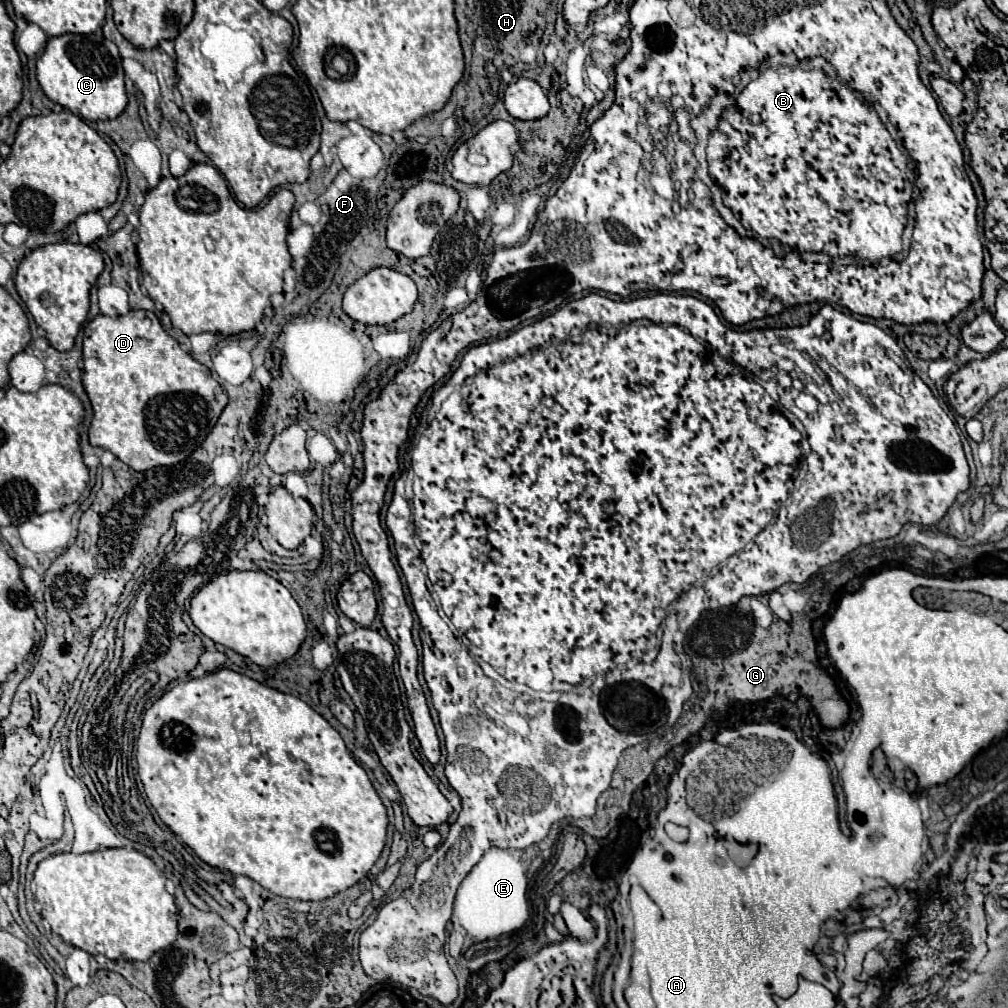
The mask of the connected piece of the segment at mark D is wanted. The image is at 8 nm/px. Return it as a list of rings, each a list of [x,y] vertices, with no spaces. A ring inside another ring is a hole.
[[[130,310],[130,314],[114,318],[100,314],[84,326],[82,384],[94,410],[88,432],[90,444],[110,450],[118,460],[138,472],[184,462],[210,434],[228,402],[226,392],[210,376],[210,370],[184,352],[162,330],[154,312],[148,310]]]

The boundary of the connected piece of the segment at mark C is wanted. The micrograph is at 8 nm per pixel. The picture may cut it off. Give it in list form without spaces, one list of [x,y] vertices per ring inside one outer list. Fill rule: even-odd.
[[[82,34],[50,38],[44,54],[36,62],[36,70],[44,94],[84,120],[112,120],[126,108],[128,98],[124,90],[124,70],[118,48],[108,40],[96,44]]]

